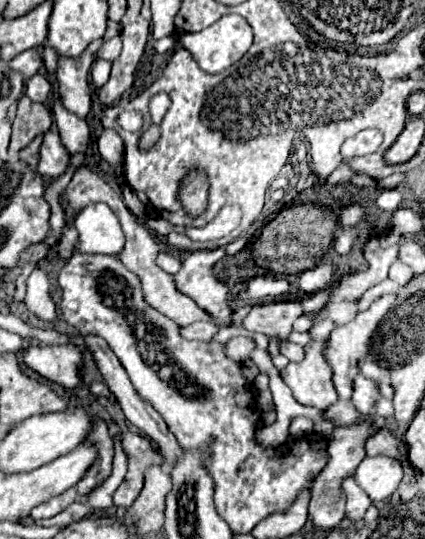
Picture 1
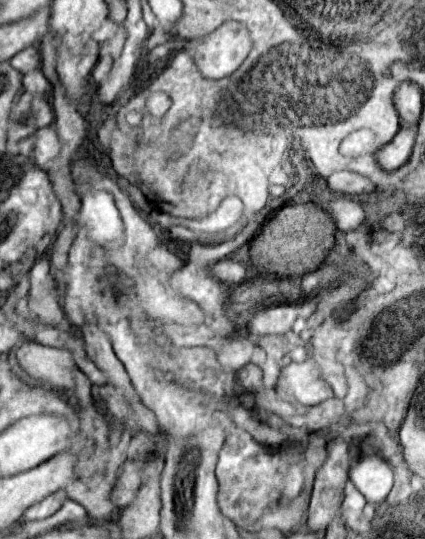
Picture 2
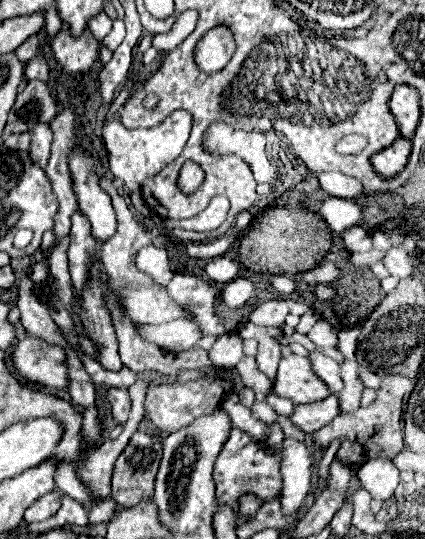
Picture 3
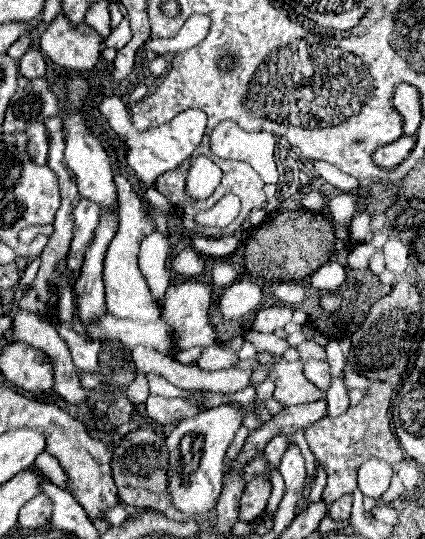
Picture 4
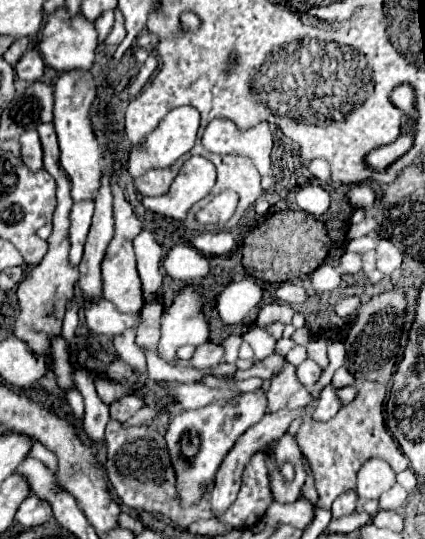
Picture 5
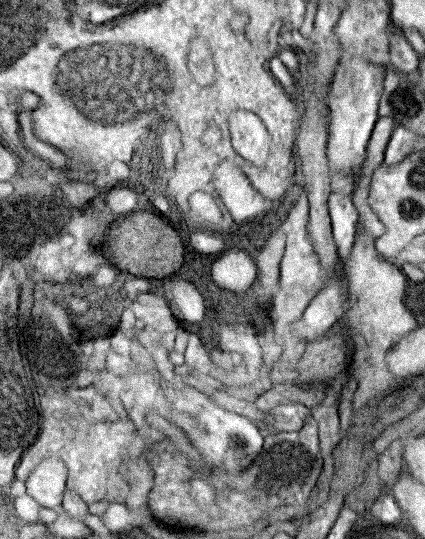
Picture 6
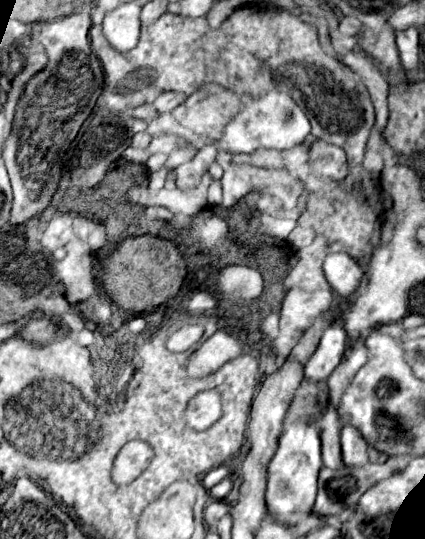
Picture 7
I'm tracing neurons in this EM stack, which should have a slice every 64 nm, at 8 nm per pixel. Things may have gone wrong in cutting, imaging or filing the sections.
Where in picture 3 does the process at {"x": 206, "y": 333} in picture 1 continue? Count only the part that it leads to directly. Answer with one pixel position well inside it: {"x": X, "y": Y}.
{"x": 175, "y": 336}

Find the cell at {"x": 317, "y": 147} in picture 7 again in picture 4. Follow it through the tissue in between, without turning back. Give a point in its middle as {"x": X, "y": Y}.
{"x": 119, "y": 412}

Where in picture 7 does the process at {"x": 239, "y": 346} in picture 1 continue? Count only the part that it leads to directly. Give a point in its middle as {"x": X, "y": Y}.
{"x": 265, "y": 203}

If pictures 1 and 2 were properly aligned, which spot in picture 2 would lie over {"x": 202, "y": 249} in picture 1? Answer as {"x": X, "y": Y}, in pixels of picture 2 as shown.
{"x": 205, "y": 246}

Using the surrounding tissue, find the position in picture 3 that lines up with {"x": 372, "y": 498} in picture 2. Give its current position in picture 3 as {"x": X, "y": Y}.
{"x": 378, "y": 495}

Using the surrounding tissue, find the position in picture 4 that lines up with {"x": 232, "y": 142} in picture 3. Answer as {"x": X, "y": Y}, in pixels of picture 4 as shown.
{"x": 244, "y": 147}

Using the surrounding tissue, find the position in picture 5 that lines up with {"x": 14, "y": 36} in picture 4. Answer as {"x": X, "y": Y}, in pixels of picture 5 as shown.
{"x": 13, "y": 43}

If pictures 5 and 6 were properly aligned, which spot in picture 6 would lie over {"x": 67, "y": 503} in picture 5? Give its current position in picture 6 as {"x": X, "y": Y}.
{"x": 351, "y": 502}

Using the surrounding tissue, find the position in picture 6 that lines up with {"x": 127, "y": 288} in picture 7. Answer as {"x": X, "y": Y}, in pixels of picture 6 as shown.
{"x": 140, "y": 230}

